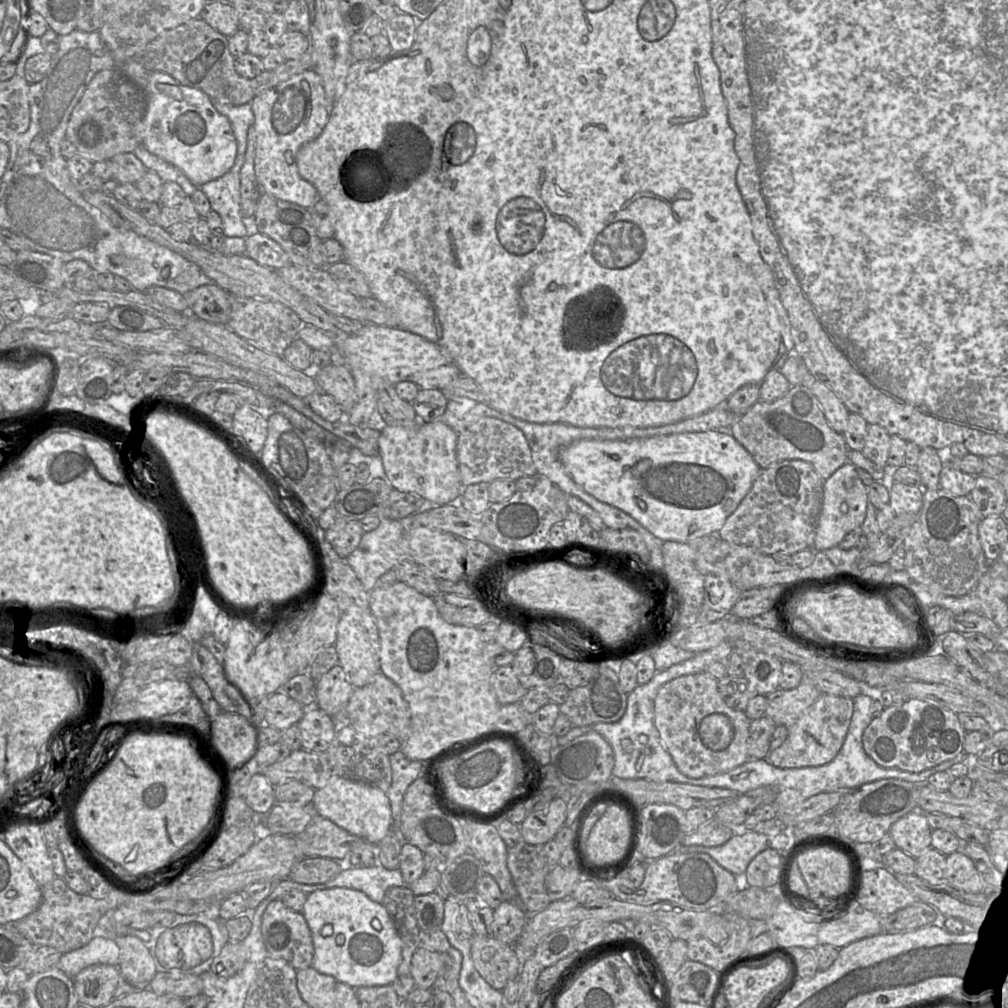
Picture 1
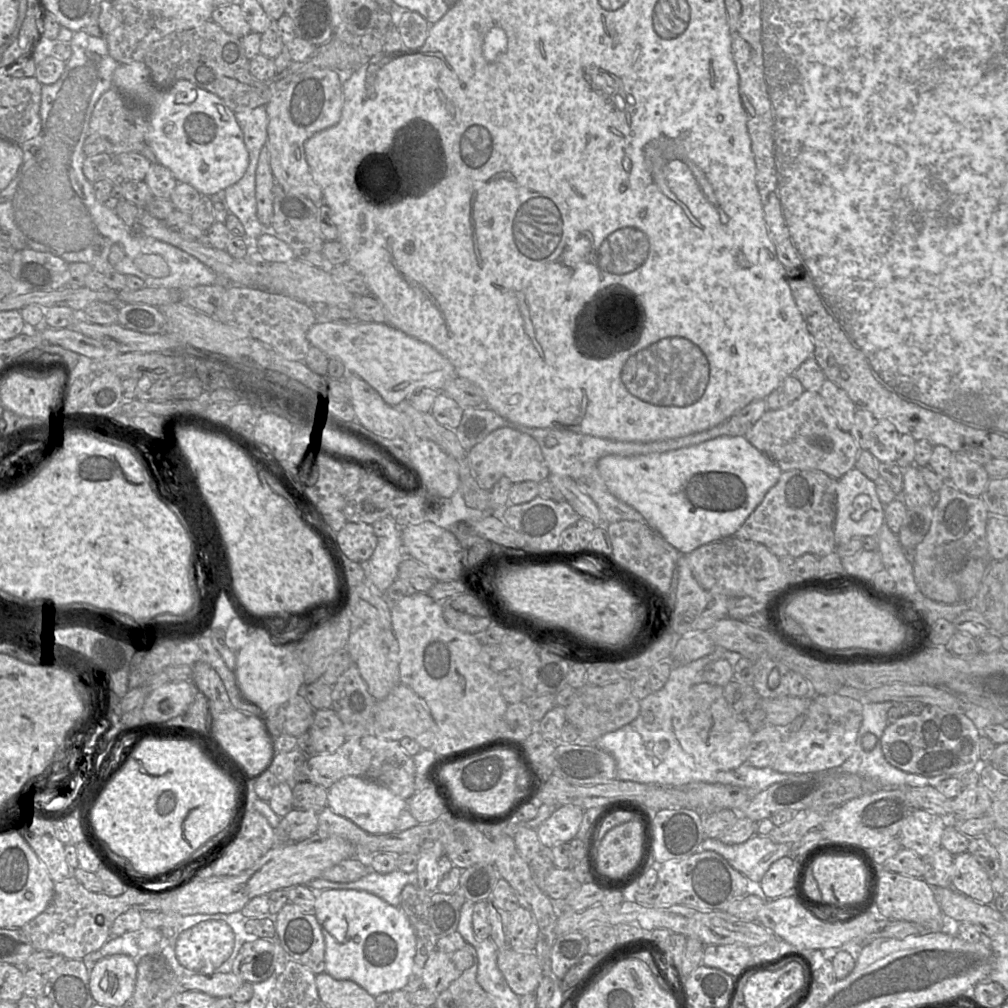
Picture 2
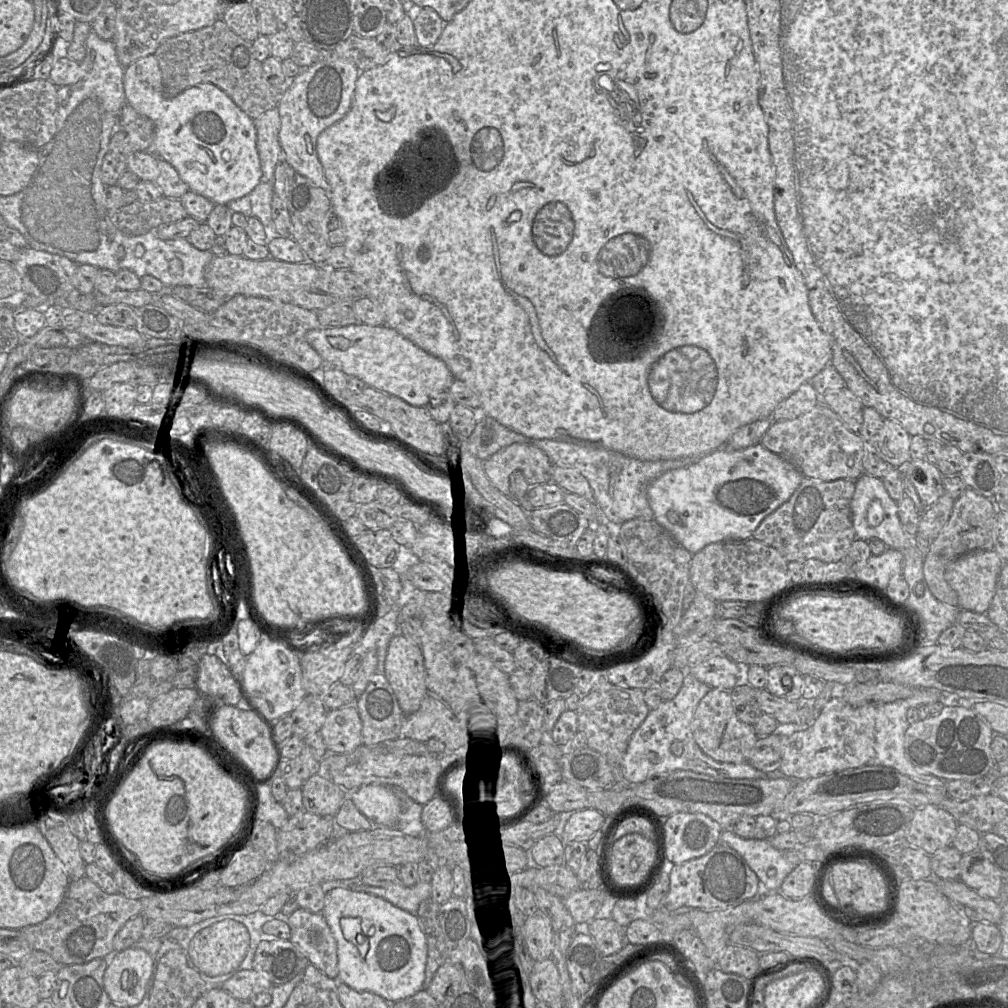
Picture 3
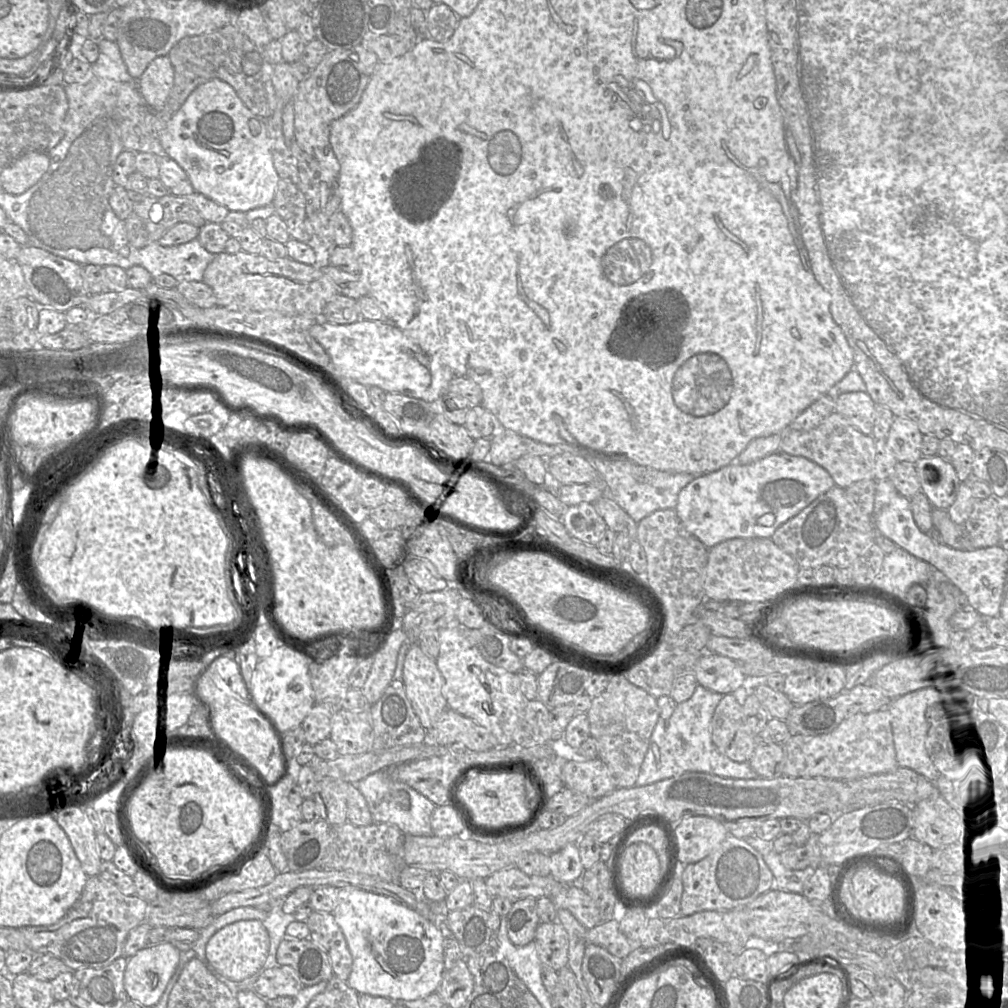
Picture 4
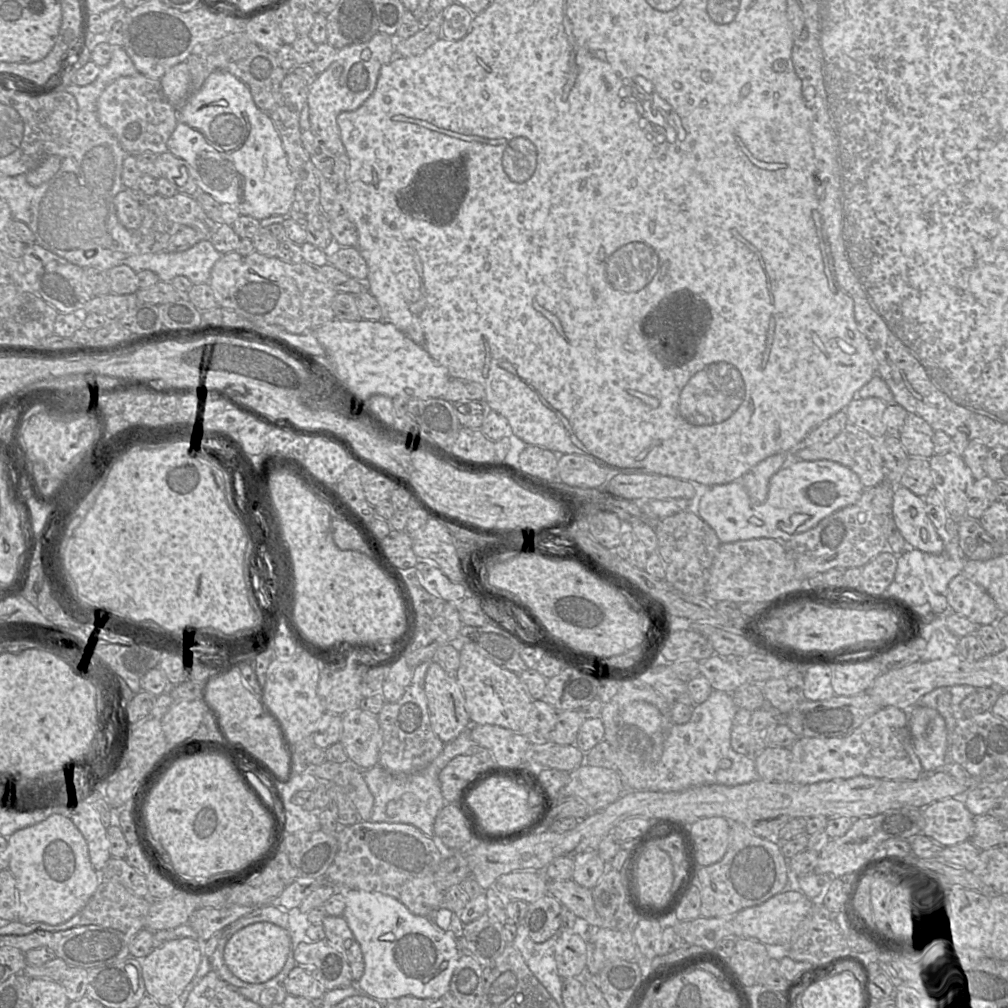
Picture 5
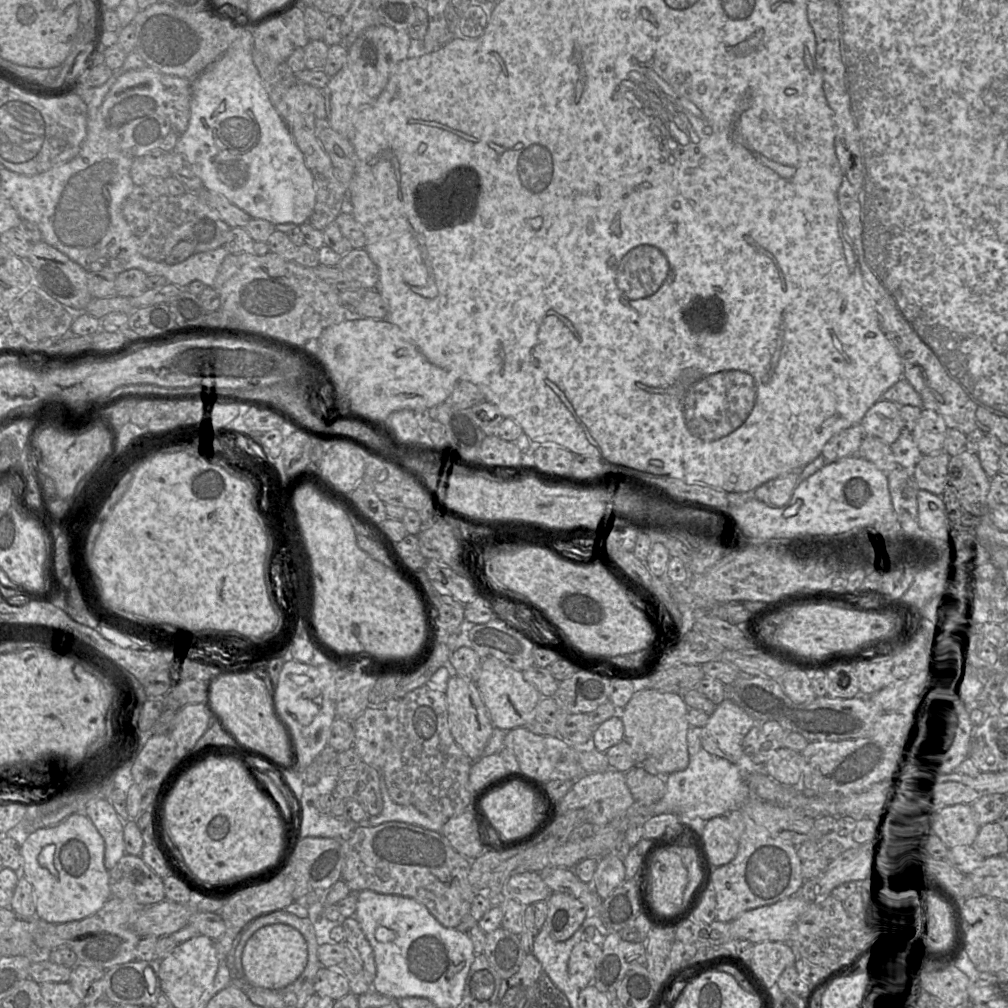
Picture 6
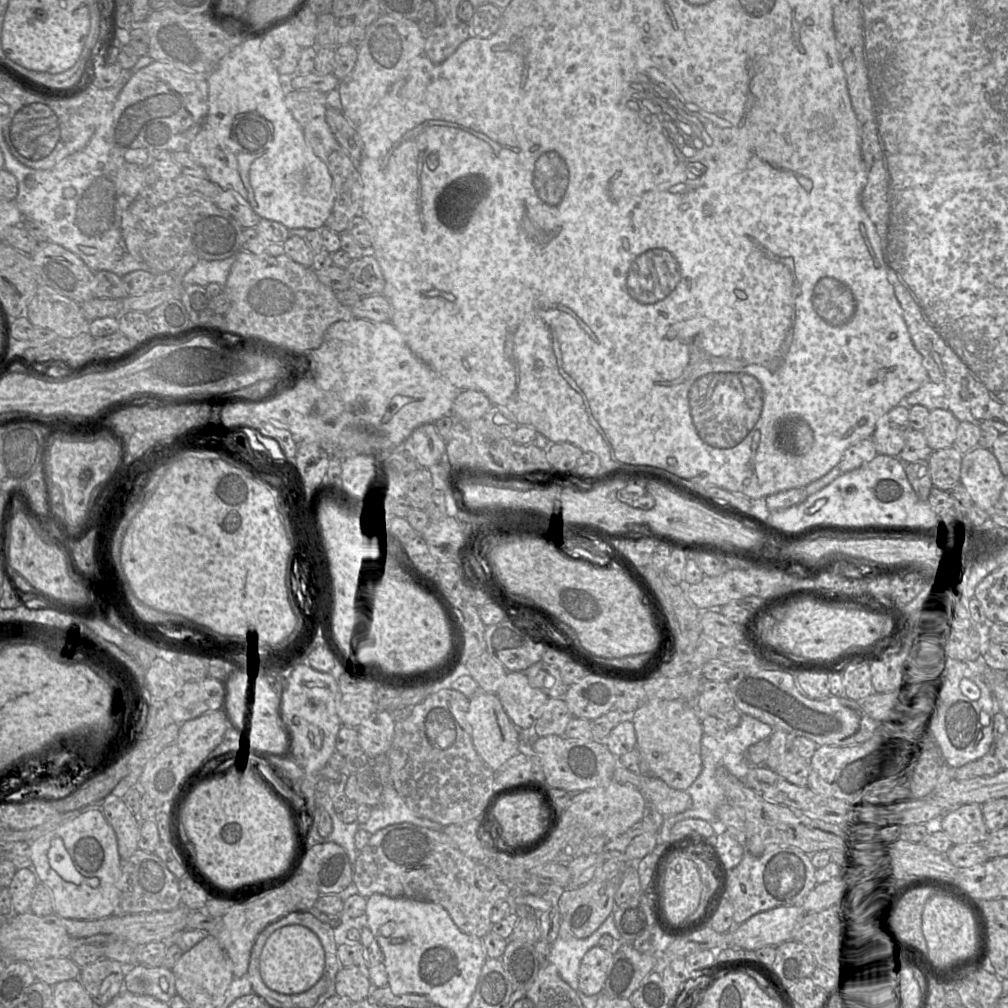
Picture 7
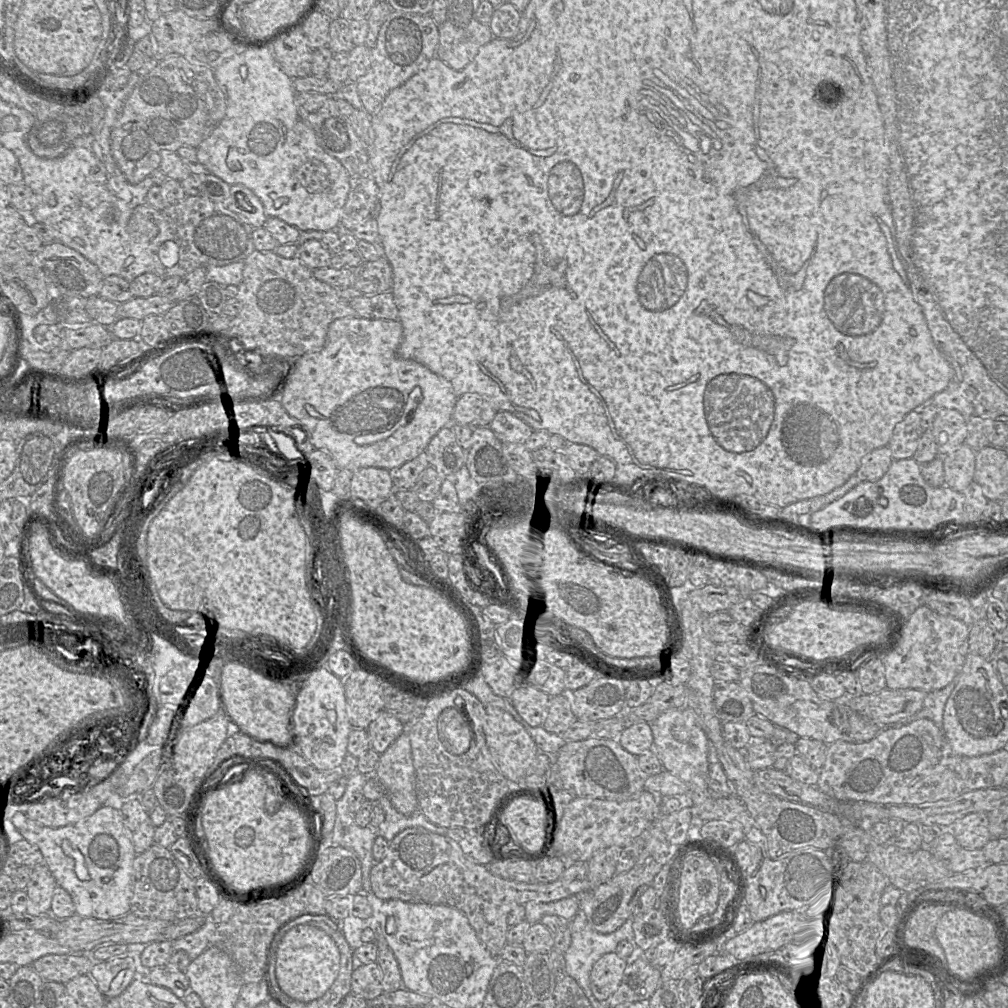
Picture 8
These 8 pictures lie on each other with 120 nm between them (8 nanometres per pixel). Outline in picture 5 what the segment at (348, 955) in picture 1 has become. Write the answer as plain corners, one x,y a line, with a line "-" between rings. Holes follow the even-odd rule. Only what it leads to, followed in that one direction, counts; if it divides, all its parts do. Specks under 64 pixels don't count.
344,890
344,898
345,909
342,916
359,943
364,958
364,973
355,982
362,993
380,1002
395,1002
406,996
439,999
447,993
461,956
458,940
451,932
443,931
430,918
412,913
397,899
379,892

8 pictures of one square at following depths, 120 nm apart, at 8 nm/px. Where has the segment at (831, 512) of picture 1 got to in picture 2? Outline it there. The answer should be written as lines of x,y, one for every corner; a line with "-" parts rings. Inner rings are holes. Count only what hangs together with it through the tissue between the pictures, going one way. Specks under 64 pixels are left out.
856,468
848,471
837,482
834,522
837,545
844,545
854,537
876,537
885,523
884,508
876,492
876,483

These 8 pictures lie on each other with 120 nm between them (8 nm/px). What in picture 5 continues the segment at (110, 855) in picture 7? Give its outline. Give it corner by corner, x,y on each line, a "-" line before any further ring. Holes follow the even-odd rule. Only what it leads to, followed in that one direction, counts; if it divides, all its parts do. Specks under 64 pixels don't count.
53,814
46,820
20,829
8,838
9,867
18,893
18,917
23,924
45,923
59,925
76,915
89,901
101,882
101,874
93,868
88,846
82,833
72,820

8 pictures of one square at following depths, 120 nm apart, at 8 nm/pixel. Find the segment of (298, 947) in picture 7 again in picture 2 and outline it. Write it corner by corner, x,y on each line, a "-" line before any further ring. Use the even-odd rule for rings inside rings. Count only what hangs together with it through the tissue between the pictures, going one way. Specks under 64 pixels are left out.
223,920
203,921
166,938
167,946
163,948
161,955
177,976
230,972
241,945
240,941
235,941
233,929

